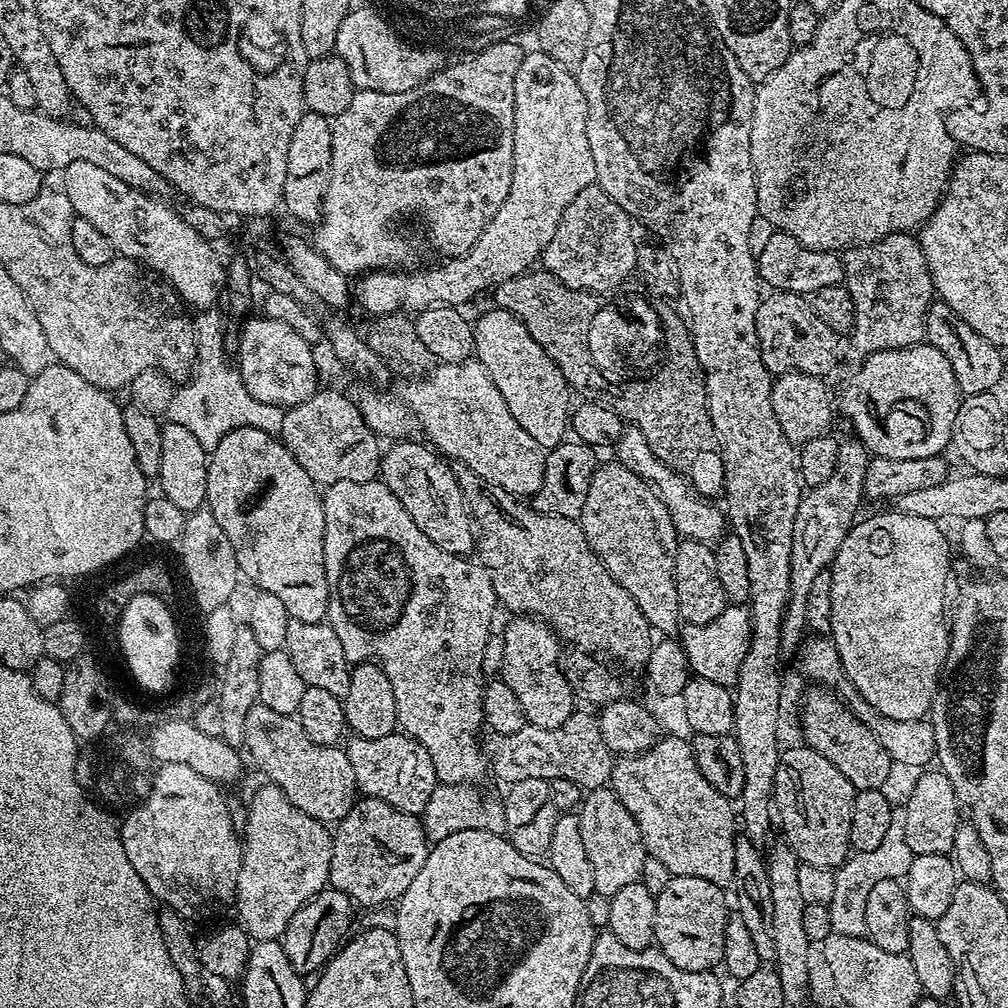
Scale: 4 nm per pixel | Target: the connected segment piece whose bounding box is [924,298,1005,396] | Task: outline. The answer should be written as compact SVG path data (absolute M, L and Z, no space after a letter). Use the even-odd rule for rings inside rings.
M933 299L932 304L926 310L924 335L927 343L942 350L942 355L950 362L950 367L954 370L954 378L964 396L977 396L983 392L992 392L995 384L1003 378L1005 353L996 345L986 342L982 334L966 326L966 322L962 322L962 318L958 318L958 314L950 310L945 300Z

